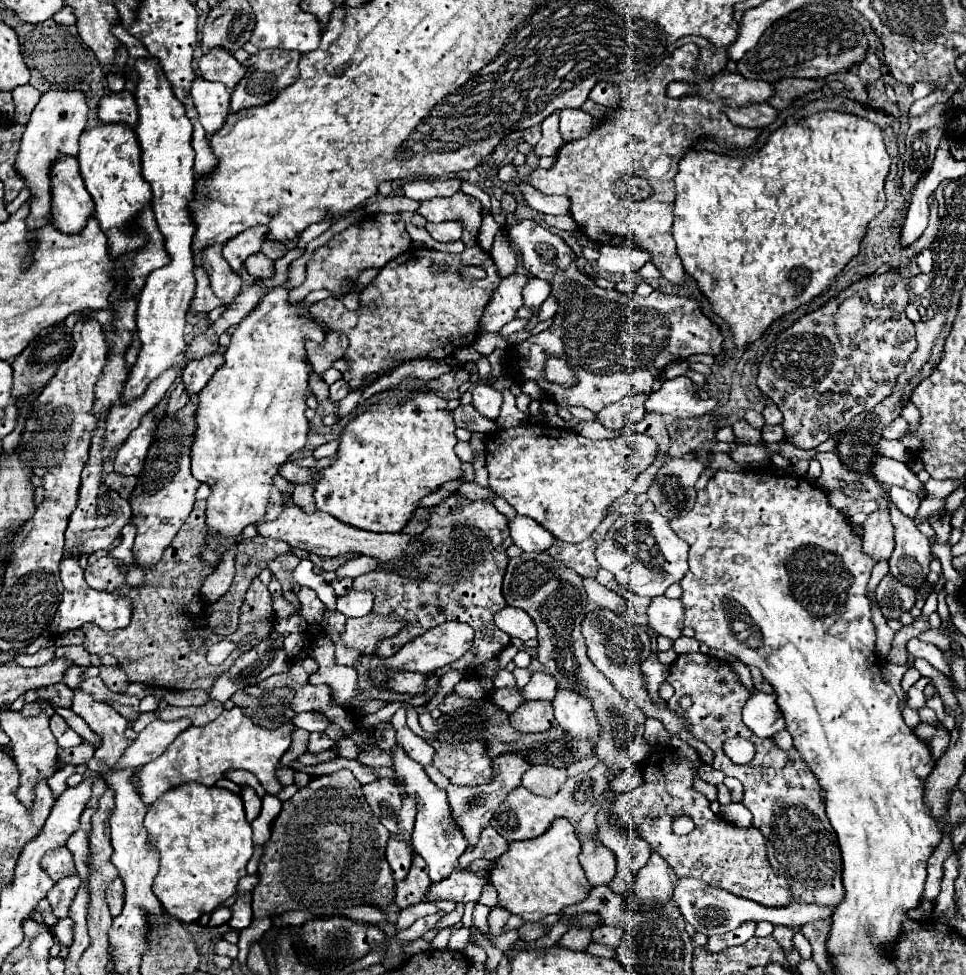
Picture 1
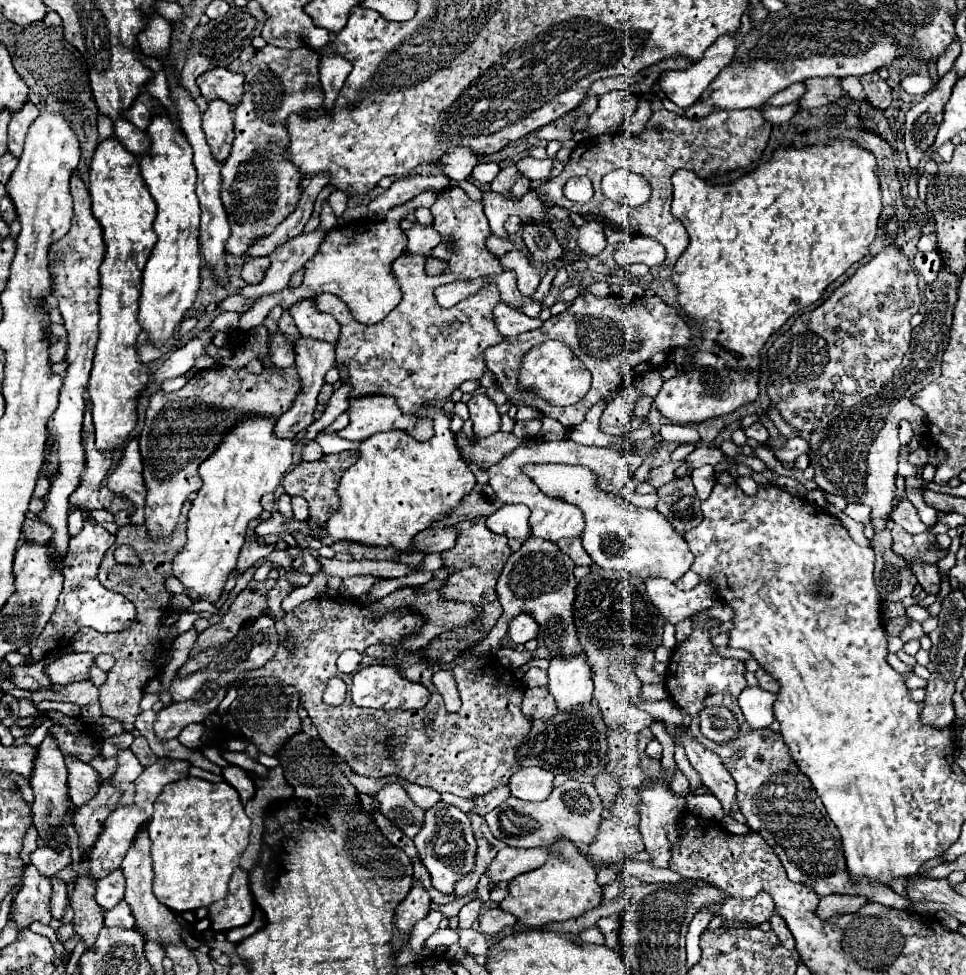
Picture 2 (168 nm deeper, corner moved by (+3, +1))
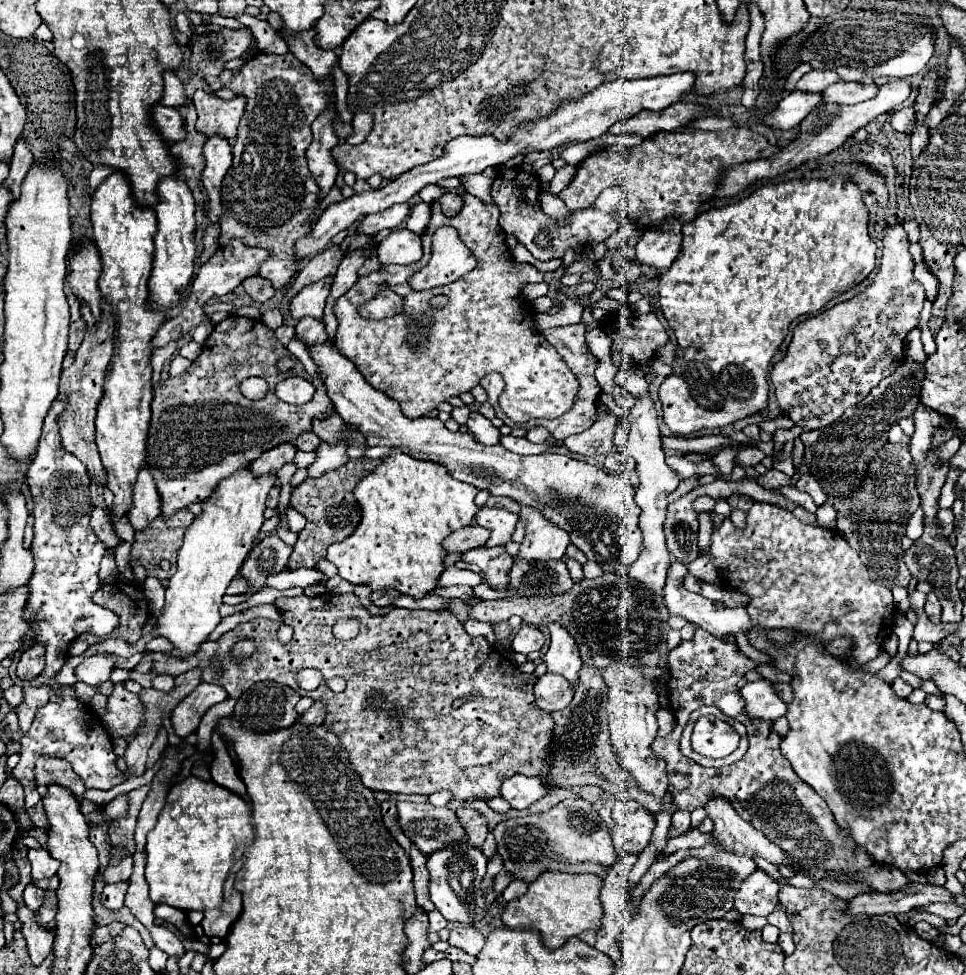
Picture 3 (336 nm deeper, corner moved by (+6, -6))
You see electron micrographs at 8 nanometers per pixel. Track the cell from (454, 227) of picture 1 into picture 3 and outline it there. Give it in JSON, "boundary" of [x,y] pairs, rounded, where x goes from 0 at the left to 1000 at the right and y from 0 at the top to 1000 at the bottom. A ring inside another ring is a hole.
{"boundary":[[[419,233],[405,237],[390,251],[390,266],[394,266],[394,272],[405,272],[405,270],[423,272],[434,268],[436,262],[438,262],[436,243]]]}

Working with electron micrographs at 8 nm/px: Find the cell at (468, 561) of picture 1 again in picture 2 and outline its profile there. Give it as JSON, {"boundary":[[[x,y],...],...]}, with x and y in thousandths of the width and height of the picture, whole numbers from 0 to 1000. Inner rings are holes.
{"boundary":[[[501,529],[491,531],[491,533],[478,533],[478,535],[470,537],[468,542],[472,542],[472,560],[455,568],[460,574],[460,583],[464,583],[464,593],[462,593],[462,599],[453,607],[462,615],[489,617],[489,622],[493,622],[497,626],[497,632],[493,636],[484,638],[482,642],[476,642],[478,654],[480,654],[480,665],[478,665],[478,669],[480,669],[484,661],[497,658],[509,646],[509,642],[516,638],[516,634],[520,632],[520,624],[513,613],[511,601],[513,601],[516,591],[518,591],[524,574],[528,572],[530,564],[526,562],[524,550],[511,548],[503,539]]]}

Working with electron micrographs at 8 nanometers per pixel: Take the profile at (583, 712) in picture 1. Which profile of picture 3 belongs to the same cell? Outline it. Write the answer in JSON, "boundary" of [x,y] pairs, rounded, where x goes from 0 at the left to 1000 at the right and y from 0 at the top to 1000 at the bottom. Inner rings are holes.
{"boundary":[[[568,639],[566,643],[570,649],[570,662],[562,678],[566,680],[566,686],[570,690],[583,692],[595,705],[599,696],[599,686],[604,682],[597,659],[581,639]]]}

